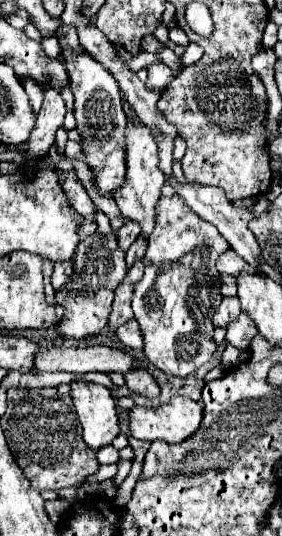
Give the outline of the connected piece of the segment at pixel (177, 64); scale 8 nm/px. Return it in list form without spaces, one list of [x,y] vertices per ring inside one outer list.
[[[166,46],[164,50],[160,50],[158,52],[158,56],[164,60],[164,64],[166,66],[170,66],[172,68],[172,72],[174,72],[174,76],[178,76],[180,74],[180,68],[182,68],[182,62],[180,62],[180,58]]]

